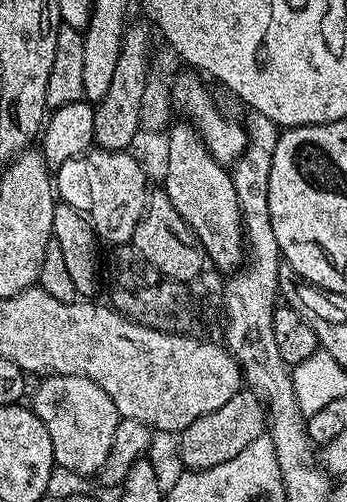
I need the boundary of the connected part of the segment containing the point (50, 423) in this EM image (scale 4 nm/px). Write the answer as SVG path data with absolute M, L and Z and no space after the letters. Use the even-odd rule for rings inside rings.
M47 374L42 377L39 389L35 392L33 410L41 422L45 422L45 430L49 430L49 438L53 438L53 454L55 463L67 472L76 472L79 476L94 477L109 458L109 450L113 446L113 434L121 419L117 406L113 406L113 398L84 376L69 374Z

